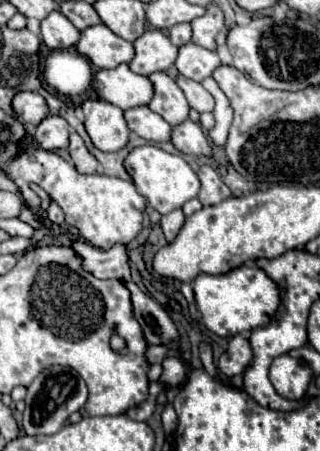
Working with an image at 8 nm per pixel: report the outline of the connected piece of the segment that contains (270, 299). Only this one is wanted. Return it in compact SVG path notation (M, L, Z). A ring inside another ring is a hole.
M243 263L223 275L201 273L193 281L193 293L201 321L219 337L231 337L267 325L279 307L279 289L275 289L275 283L255 263Z

